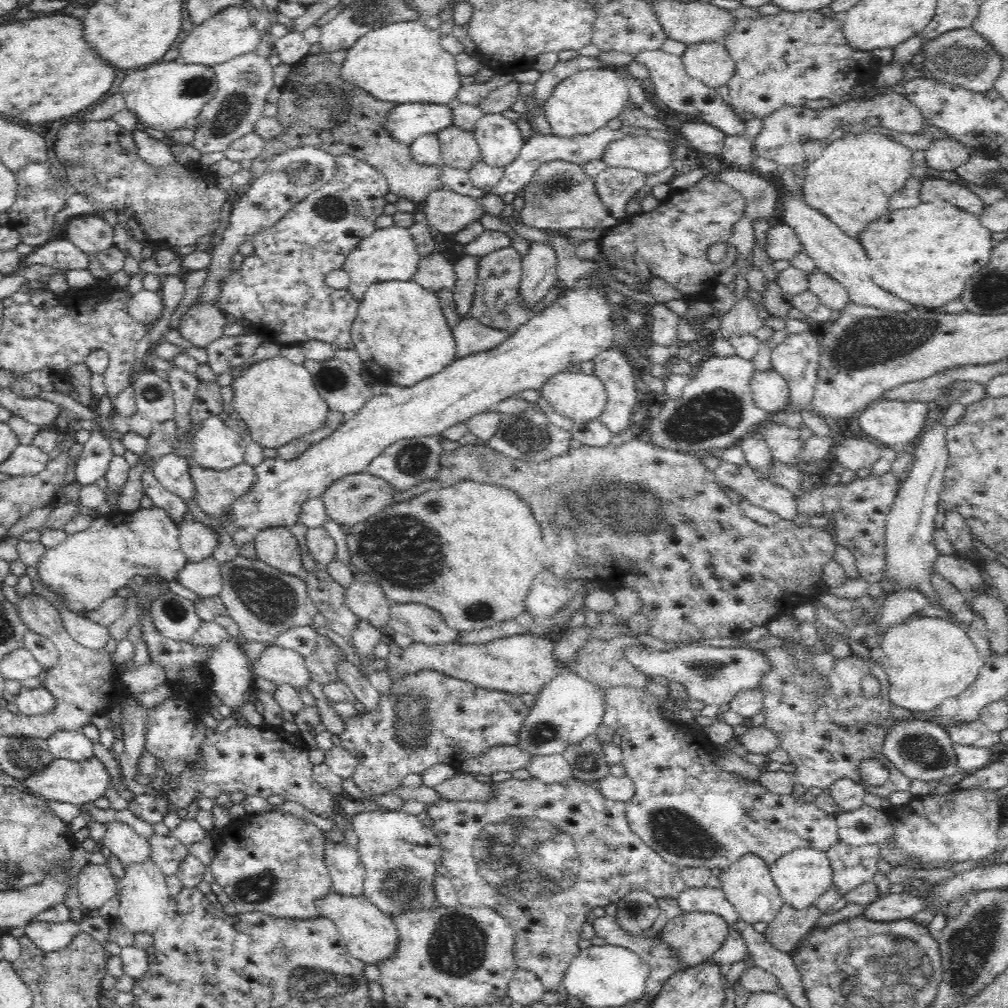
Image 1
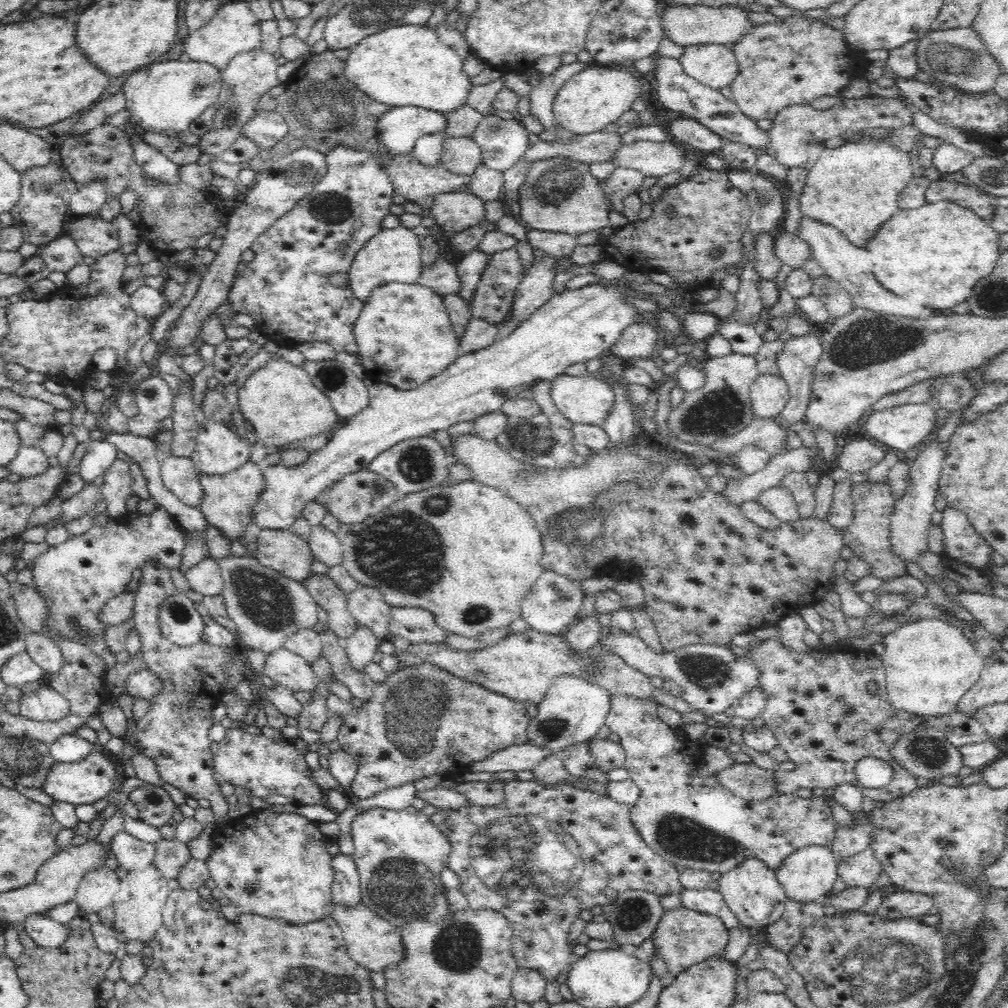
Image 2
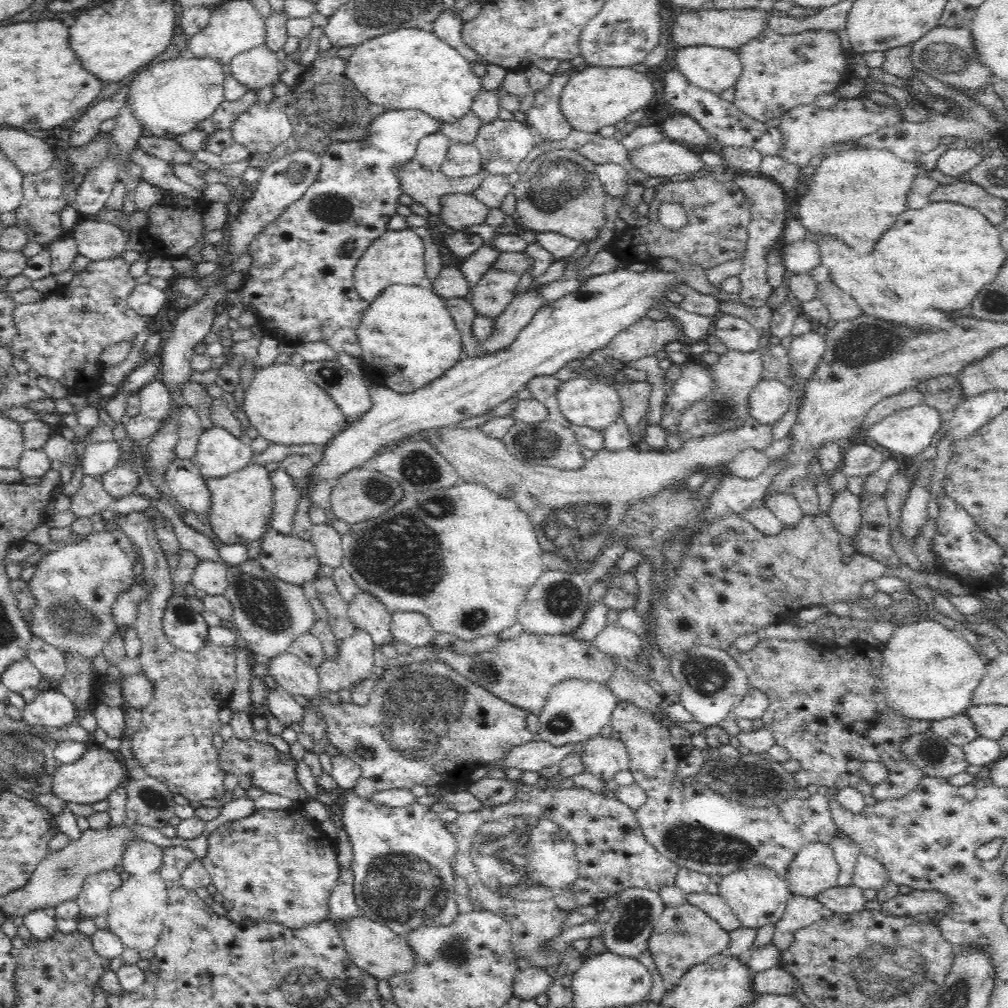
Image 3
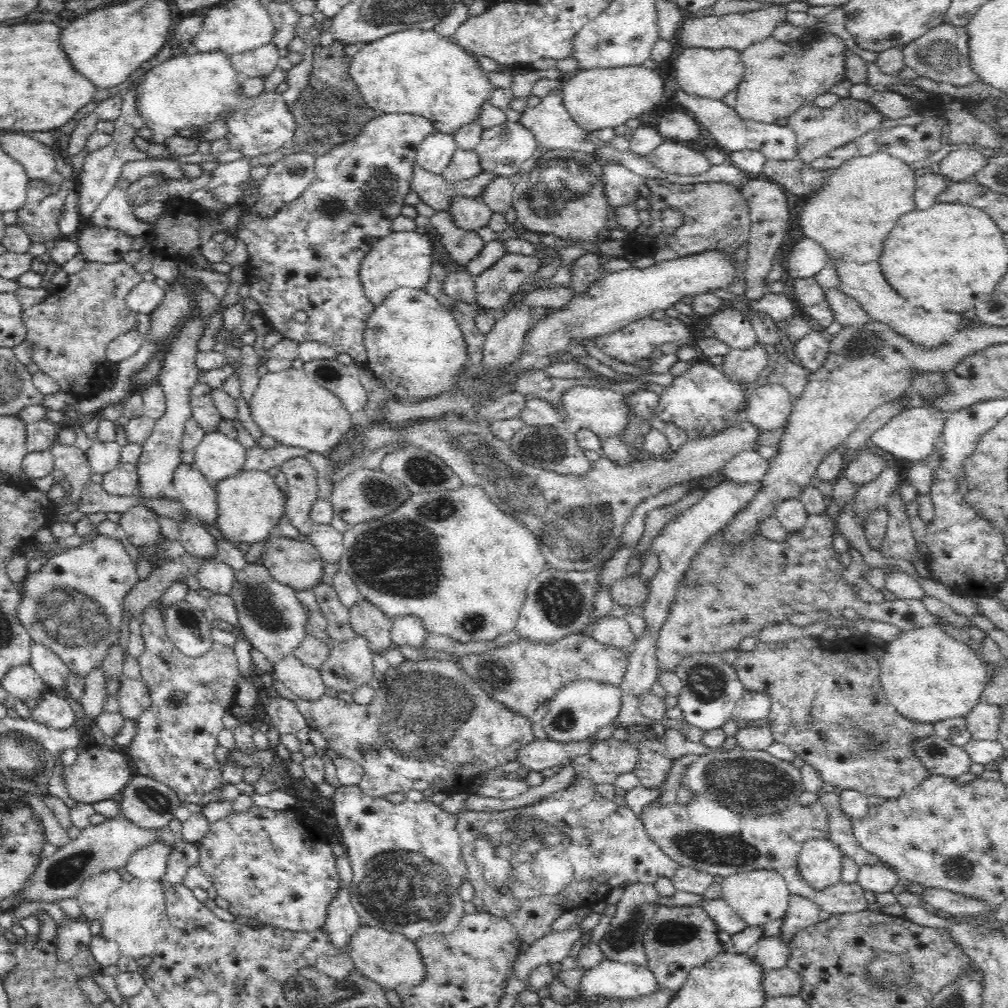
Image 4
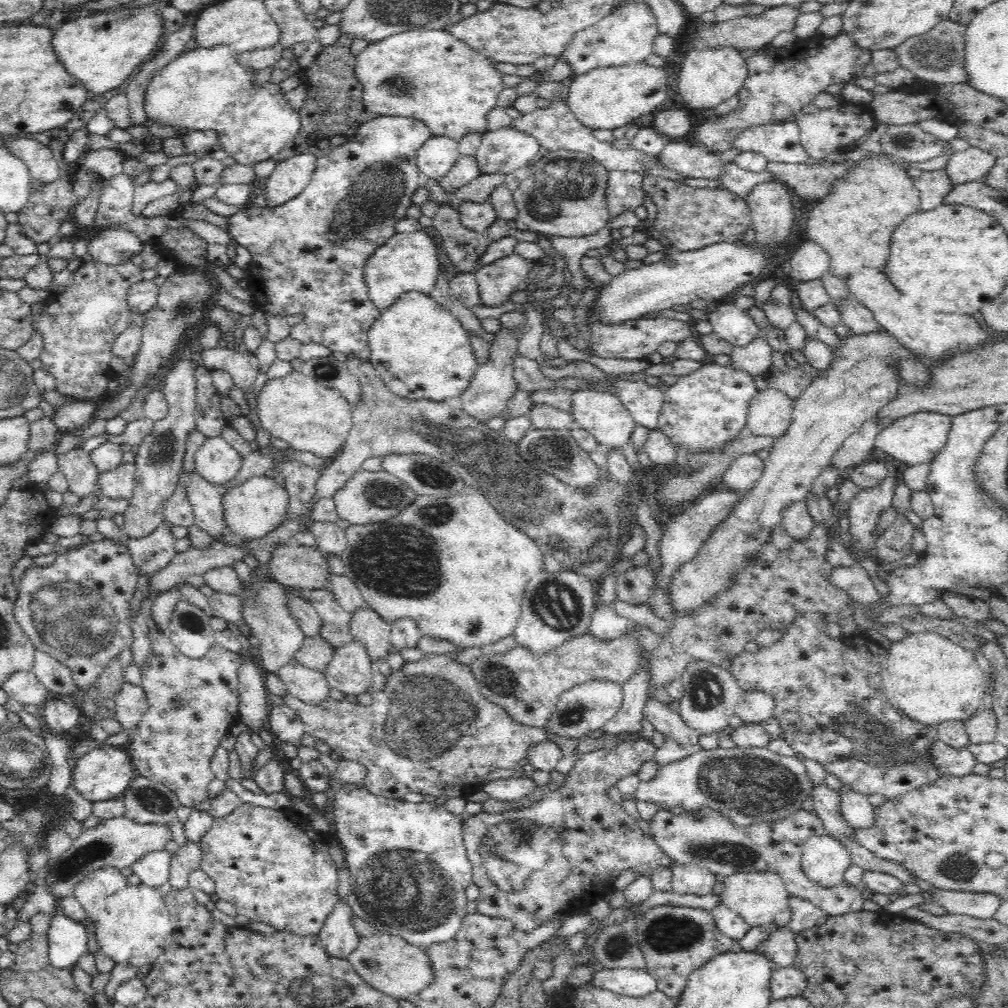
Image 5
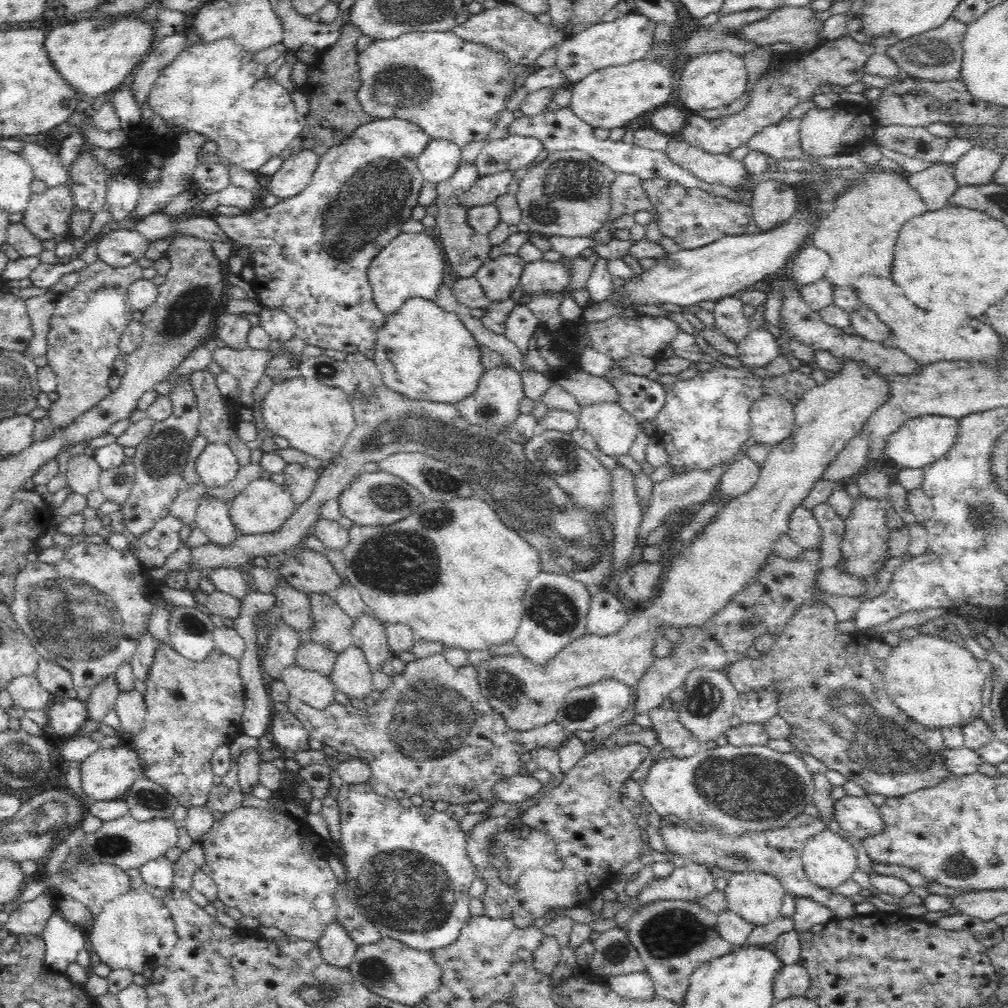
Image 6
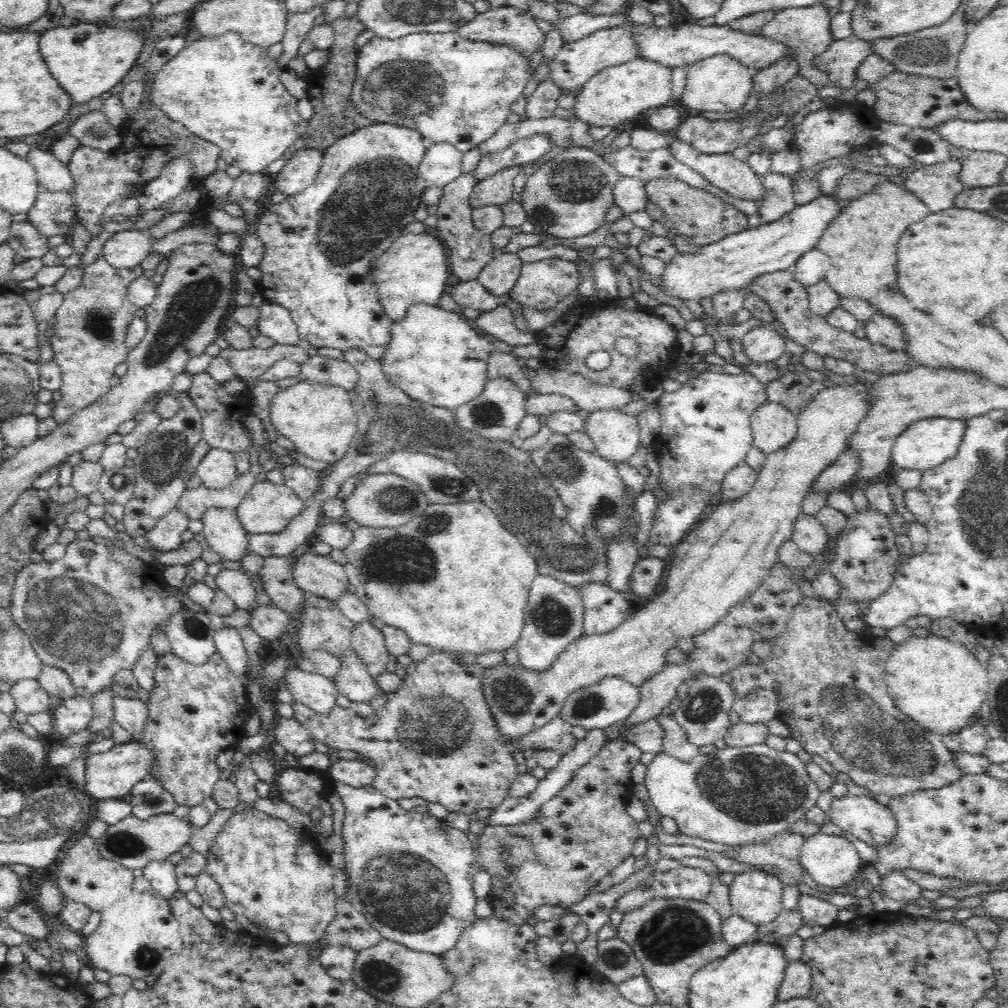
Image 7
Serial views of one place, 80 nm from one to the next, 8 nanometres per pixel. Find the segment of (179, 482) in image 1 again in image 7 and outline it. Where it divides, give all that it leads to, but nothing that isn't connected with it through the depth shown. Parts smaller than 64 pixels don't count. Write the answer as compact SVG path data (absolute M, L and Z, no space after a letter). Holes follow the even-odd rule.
M210 508L201 520L206 542L222 559L241 562L248 554L249 535L240 524L236 511Z

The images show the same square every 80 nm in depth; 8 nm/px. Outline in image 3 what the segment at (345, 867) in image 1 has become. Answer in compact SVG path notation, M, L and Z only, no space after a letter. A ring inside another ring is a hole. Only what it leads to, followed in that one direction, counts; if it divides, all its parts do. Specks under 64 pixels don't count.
M352 868L341 869L339 880L329 898L329 915L327 920L334 922L341 930L342 920L356 918L360 914L354 892L354 872Z

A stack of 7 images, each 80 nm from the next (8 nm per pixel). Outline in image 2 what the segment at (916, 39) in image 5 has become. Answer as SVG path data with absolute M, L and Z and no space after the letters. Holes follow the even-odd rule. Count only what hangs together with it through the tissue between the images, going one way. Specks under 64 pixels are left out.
M955 28L932 31L917 39L917 66L928 72L940 83L952 83L964 91L992 92L997 78L1001 75L999 64L988 53L980 35L973 28Z

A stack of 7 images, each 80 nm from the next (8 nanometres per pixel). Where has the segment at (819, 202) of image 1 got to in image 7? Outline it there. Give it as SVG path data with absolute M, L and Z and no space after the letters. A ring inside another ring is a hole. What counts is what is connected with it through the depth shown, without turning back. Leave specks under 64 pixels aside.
M886 180L880 186L876 186L874 192L868 192L854 200L846 200L844 203L846 206L836 216L836 220L832 220L828 228L824 228L817 244L817 249L827 254L832 264L832 269L828 270L825 281L840 298L862 299L866 303L872 303L871 299L874 299L881 289L898 288L896 244L908 226L924 220L931 212L904 185L894 184L891 180Z

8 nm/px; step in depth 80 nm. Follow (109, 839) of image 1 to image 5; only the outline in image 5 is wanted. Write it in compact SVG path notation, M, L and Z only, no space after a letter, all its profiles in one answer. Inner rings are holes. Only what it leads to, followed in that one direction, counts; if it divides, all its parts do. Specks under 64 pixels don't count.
M164 850L148 852L131 869L144 885L158 888L169 882L172 855Z

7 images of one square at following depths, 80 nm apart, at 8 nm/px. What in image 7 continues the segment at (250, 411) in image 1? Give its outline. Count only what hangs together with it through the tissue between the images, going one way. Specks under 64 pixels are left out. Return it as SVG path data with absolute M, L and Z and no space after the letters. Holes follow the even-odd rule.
M308 380L300 381L286 390L280 389L273 398L269 417L278 434L289 438L294 443L297 452L322 463L327 462L329 465L344 458L357 432L358 424L357 414L348 391L340 386L329 386Z

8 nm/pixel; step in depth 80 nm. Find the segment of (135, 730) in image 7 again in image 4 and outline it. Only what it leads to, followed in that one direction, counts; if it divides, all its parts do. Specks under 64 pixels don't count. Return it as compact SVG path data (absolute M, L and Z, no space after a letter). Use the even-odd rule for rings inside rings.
M122 675L117 699L120 705L120 714L124 720L137 721L140 715L151 705L151 696L147 686L141 679L134 680Z

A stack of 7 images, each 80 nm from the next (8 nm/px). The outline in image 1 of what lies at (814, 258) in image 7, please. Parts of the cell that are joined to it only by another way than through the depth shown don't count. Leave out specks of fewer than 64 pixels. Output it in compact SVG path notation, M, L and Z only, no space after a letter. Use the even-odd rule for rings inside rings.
M781 220L773 221L767 234L767 246L765 252L769 259L792 261L803 250L800 237L796 231Z

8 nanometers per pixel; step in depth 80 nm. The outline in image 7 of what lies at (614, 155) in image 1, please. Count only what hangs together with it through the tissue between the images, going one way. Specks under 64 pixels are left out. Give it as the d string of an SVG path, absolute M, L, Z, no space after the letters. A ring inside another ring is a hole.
M681 140L672 142L667 148L676 157L676 160L696 170L710 184L729 192L732 196L740 198L740 200L754 200L755 202L764 198L762 177L757 175L747 162L736 159L731 153L704 154Z

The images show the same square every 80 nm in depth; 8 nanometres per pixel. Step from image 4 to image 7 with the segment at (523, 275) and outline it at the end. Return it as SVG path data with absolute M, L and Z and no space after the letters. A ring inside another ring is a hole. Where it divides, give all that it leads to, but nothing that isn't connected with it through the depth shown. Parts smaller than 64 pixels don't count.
M495 253L494 258L486 267L480 271L478 281L494 296L509 296L512 288L516 285L521 274L521 269L524 263L516 253Z

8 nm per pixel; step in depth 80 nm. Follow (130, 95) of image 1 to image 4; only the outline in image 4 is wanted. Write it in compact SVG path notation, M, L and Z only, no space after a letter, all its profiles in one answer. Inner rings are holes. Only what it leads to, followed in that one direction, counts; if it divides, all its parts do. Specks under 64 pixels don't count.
M222 51L184 54L153 67L146 72L136 90L138 113L153 132L149 141L163 144L169 136L178 135L182 128L210 126L222 112L227 112L228 132L225 137L229 150L251 159L282 148L292 140L296 130L296 119L288 109L283 93L275 89L246 97L241 81L241 75L234 69L229 56Z

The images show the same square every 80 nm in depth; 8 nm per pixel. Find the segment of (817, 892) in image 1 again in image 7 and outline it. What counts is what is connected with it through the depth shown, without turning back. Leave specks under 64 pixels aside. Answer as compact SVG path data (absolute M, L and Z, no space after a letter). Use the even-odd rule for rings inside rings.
M821 832L806 839L799 862L818 885L831 889L848 885L864 865L848 838Z

